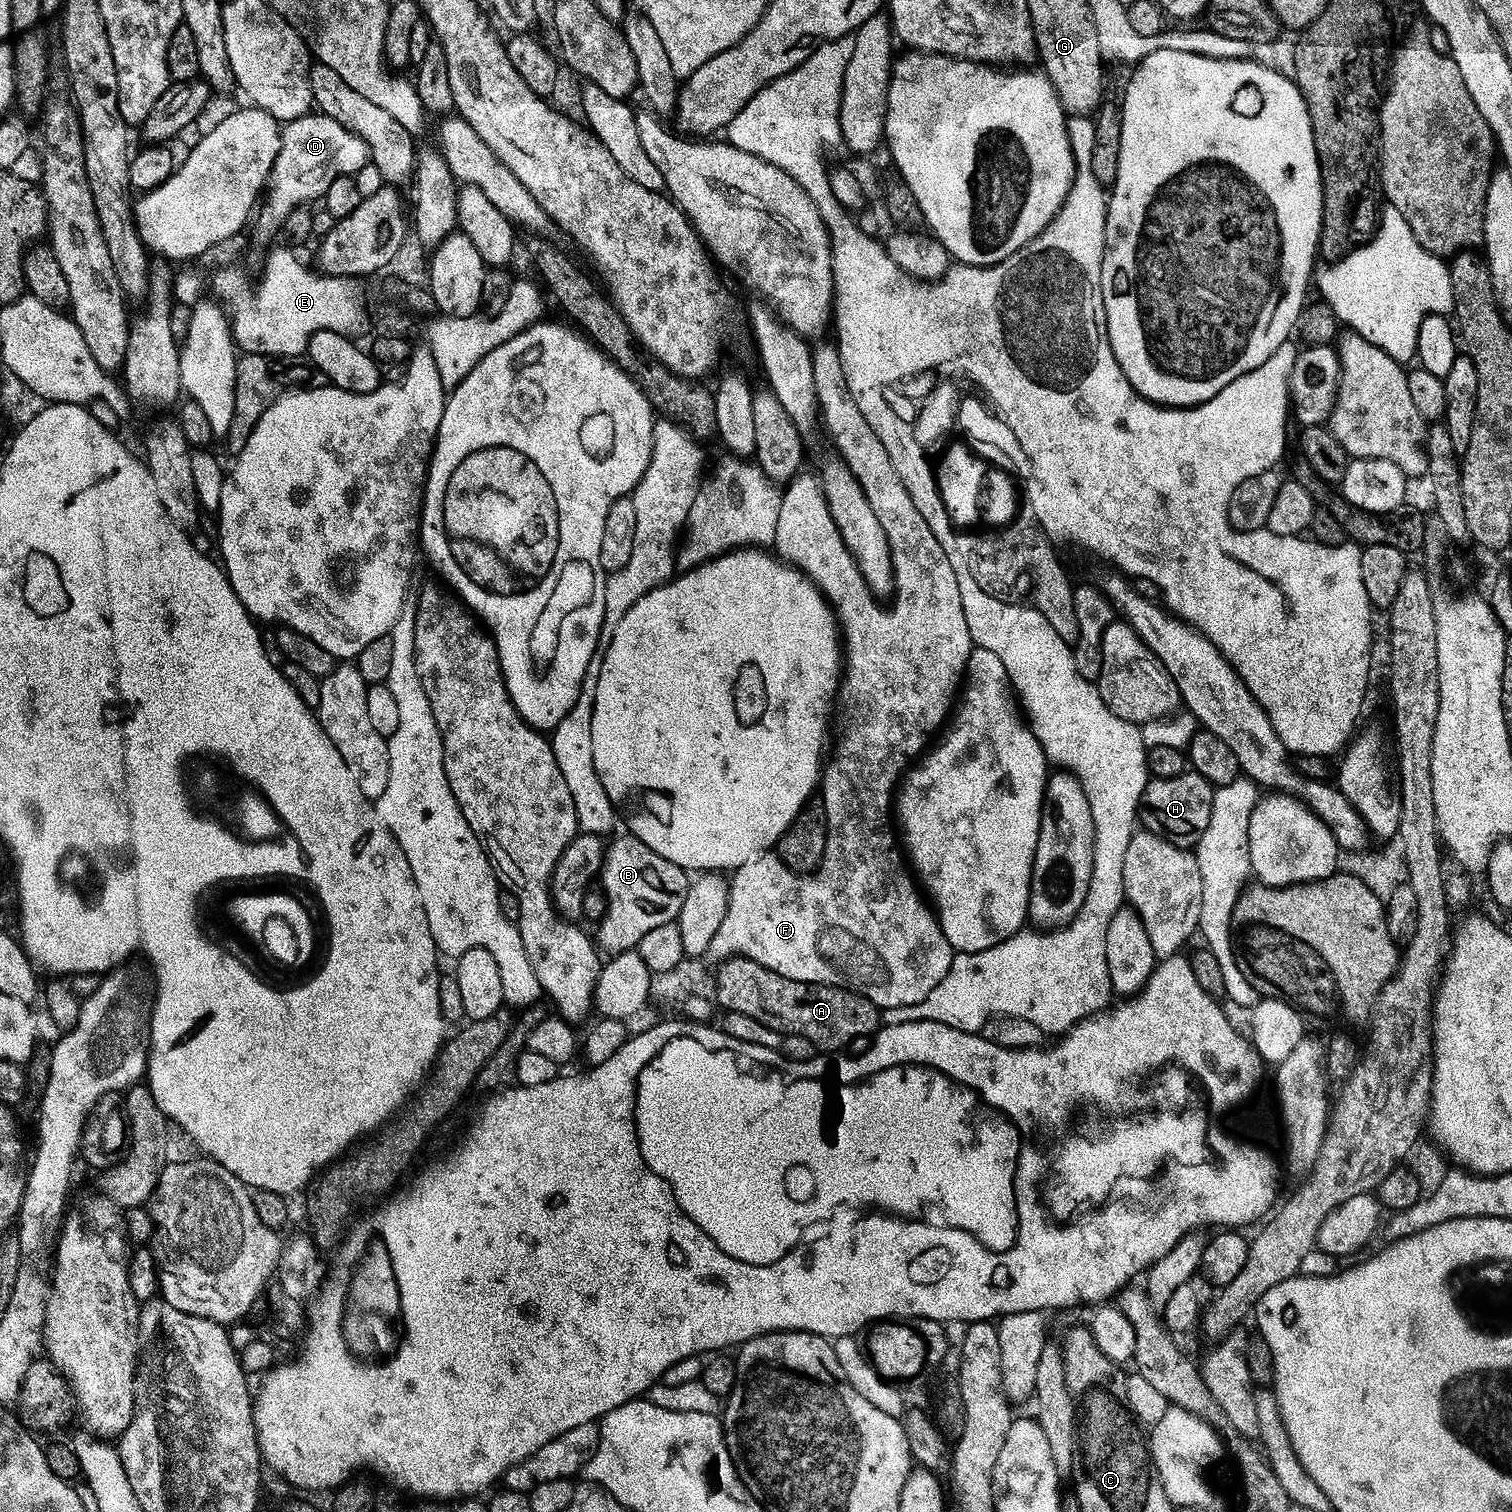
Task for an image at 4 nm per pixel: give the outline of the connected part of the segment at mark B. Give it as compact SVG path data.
M623 834L617 838L613 844L609 843L604 849L604 864L600 867L600 874L598 877L598 884L604 887L604 900L608 905L604 908L604 917L600 920L600 929L594 932L594 940L597 945L605 953L615 954L618 952L631 952L639 945L642 938L646 938L646 934L650 934L650 930L654 930L654 926L662 926L663 924L673 923L679 917L682 910L682 902L686 902L686 894L688 893L688 886L690 883L690 876L685 869L680 868L674 862L670 862L666 858L662 858L662 854L654 854L654 850L650 850L650 846L646 846L646 842L642 842L637 836L631 834Z

